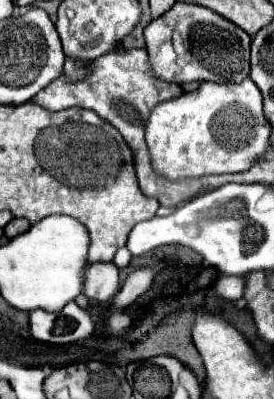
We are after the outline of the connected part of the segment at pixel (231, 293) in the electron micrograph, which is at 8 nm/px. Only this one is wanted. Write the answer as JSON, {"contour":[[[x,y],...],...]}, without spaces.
{"contour":[[[219,277],[217,283],[213,285],[213,289],[219,297],[229,299],[229,301],[237,301],[243,297],[245,281],[243,281],[243,277]]]}

